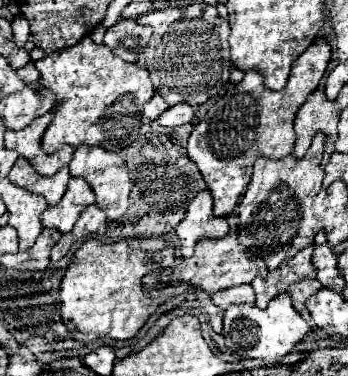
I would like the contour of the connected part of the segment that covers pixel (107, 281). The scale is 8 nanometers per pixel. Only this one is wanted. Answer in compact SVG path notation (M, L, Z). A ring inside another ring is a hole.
M86 240L74 254L72 264L68 266L62 284L60 284L60 316L68 326L68 332L74 340L90 344L98 338L114 338L114 340L130 340L140 328L148 322L148 318L162 306L166 300L184 294L188 284L168 284L168 288L156 288L156 292L144 292L142 278L150 272L158 272L174 264L174 250L164 246L164 250L156 254L142 252L138 248L118 244L102 244L98 240ZM156 258L154 264L148 260Z

